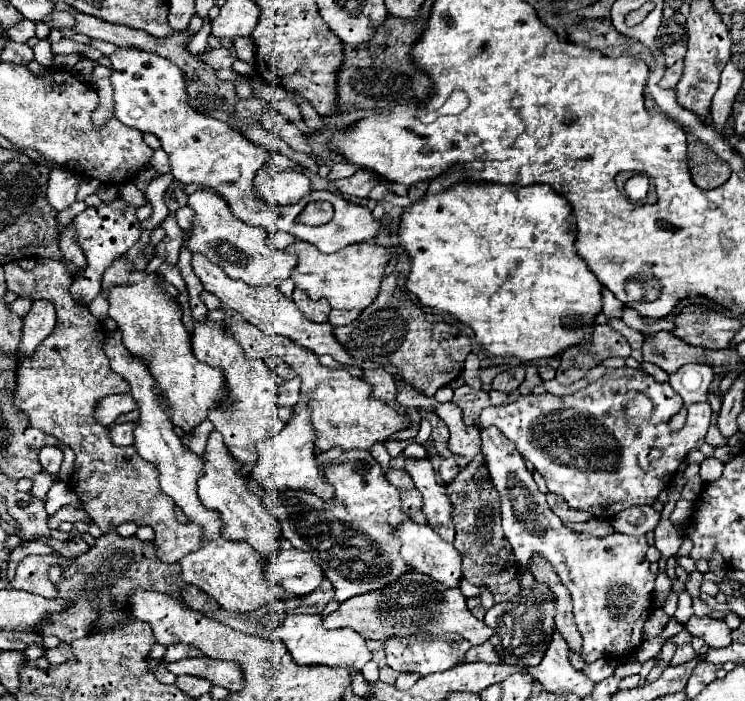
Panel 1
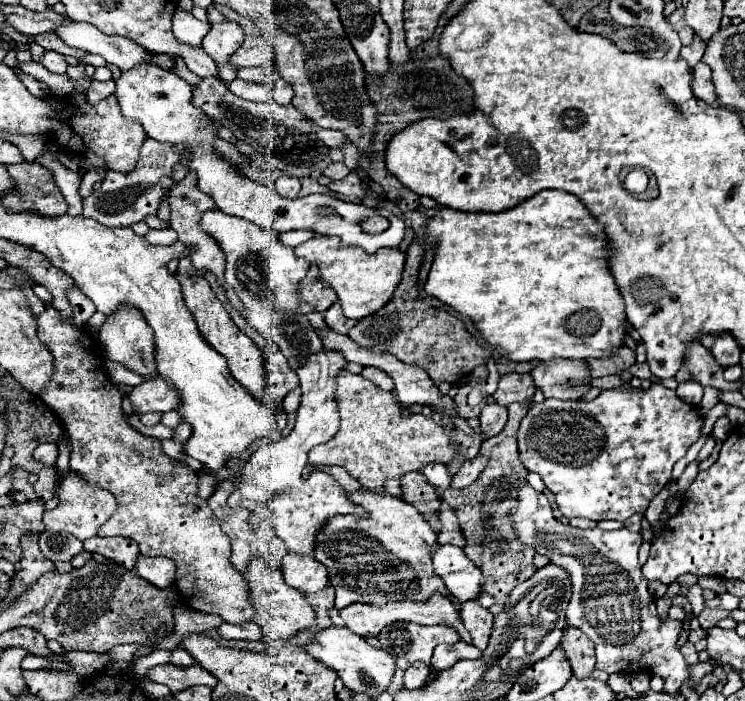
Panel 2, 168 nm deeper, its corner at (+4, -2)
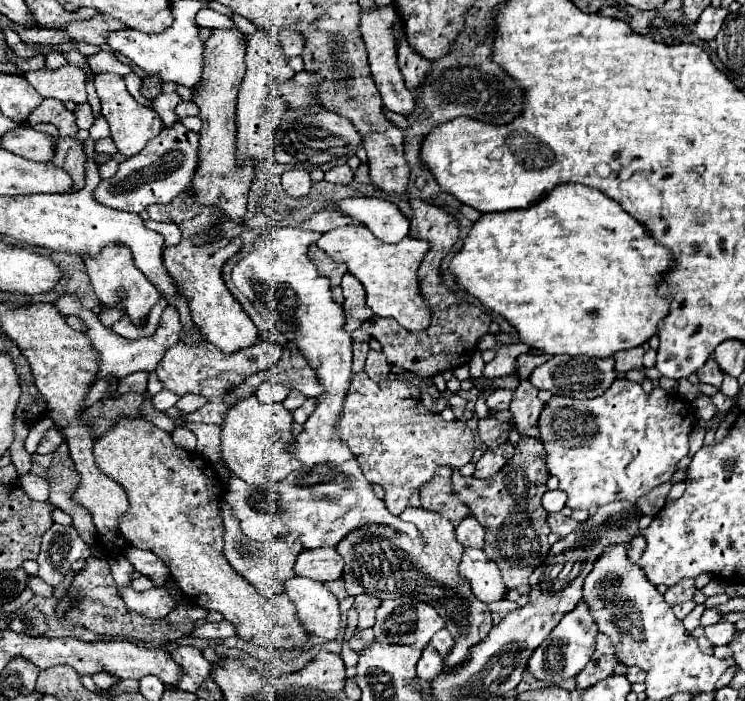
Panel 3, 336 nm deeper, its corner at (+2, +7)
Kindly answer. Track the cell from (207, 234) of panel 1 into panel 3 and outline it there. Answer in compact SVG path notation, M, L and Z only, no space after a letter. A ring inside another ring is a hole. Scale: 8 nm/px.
M271 227L267 235L261 235L255 241L255 251L233 269L233 283L237 289L249 297L253 307L263 317L277 321L277 329L283 335L291 335L291 343L299 347L307 363L317 371L325 391L319 395L319 405L305 423L305 431L291 444L293 456L305 463L301 471L291 475L295 479L287 477L281 483L259 489L245 485L237 477L229 477L223 499L241 521L243 533L255 541L271 541L281 537L287 543L301 541L305 549L335 547L351 531L365 525L387 525L409 535L411 539L417 539L421 537L417 527L391 515L385 503L375 495L373 483L367 481L365 475L361 479L355 459L329 459L353 457L351 451L341 445L335 431L351 381L353 339L343 329L343 307L333 301L327 277L321 277L307 257L309 245L319 237L321 233L301 231L299 227Z

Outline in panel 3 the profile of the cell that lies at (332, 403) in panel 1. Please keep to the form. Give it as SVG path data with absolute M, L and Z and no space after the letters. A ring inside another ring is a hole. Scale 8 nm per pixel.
M367 373L353 375L337 431L357 457L363 475L385 489L385 505L393 515L401 515L409 507L411 495L431 481L437 467L463 467L475 451L475 439L465 421L443 421L439 413L425 411L421 399L403 379L377 383Z

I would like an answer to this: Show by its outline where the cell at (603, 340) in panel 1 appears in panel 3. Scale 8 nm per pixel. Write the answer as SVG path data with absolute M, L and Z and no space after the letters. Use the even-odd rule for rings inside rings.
M643 347L617 353L615 355L615 371L625 373L625 371L631 371L631 369L641 369L643 367L643 353L645 353Z

